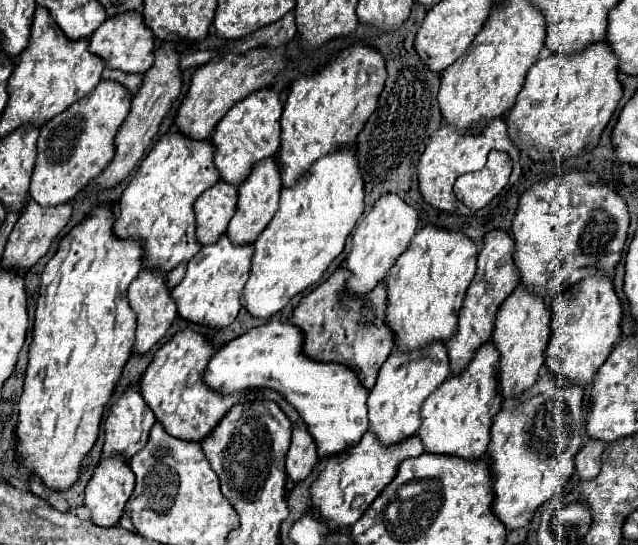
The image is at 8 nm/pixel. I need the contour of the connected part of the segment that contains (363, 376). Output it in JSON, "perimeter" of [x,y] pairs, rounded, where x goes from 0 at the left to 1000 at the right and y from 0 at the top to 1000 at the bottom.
{"perimeter":[[[530,492],[514,514],[486,532],[461,565],[458,594],[476,609],[476,650],[498,664],[530,664],[552,675],[567,708],[577,716],[586,708],[589,690],[602,661],[618,642],[618,613],[605,594],[605,517],[592,517],[574,539],[552,539],[542,528],[542,514],[552,503],[542,492]]]}

